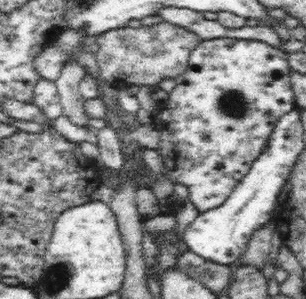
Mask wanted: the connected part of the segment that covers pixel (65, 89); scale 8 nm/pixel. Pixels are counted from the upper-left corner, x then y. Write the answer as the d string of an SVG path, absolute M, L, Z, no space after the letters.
M67 63L61 70L60 77L54 82L56 84L63 110L62 115L68 117L71 123L77 127L87 127L90 118L85 114L83 102L80 95L79 85L81 79L87 75L87 69L78 63Z

